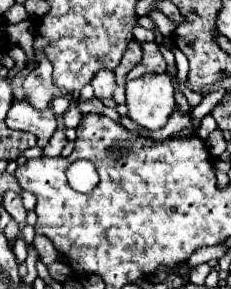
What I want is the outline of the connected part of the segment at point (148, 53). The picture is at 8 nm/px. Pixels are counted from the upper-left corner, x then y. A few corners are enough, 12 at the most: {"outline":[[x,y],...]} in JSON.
{"outline":[[141,43],[141,63],[127,75],[163,73],[165,59],[157,43]]}

